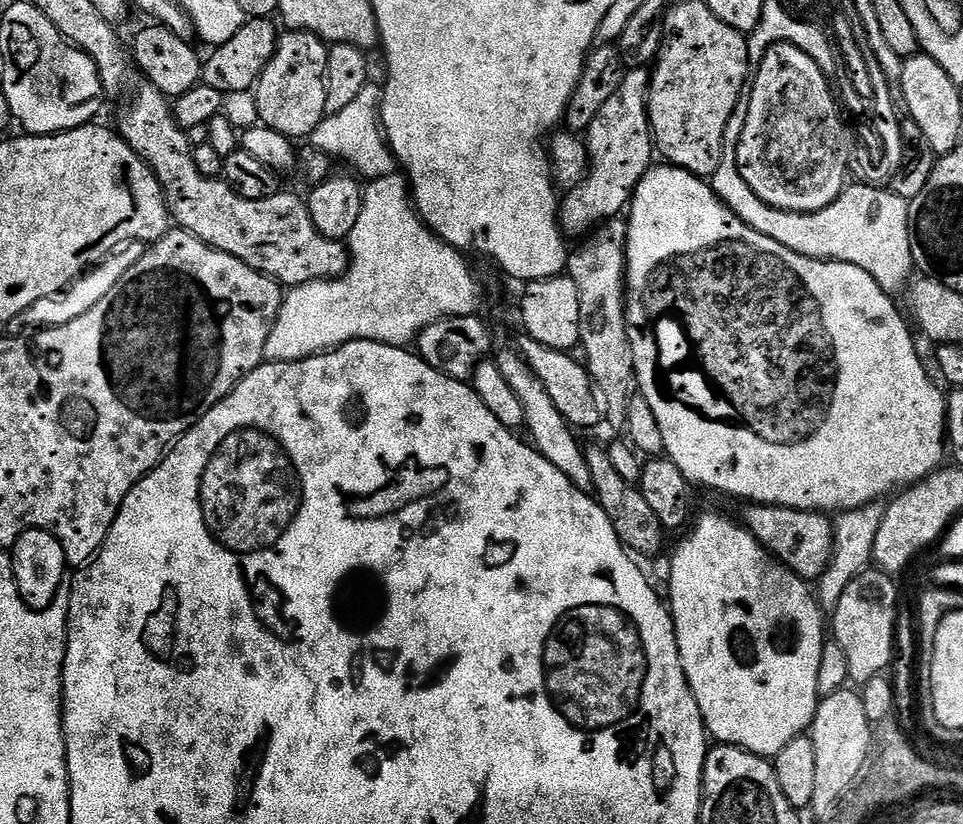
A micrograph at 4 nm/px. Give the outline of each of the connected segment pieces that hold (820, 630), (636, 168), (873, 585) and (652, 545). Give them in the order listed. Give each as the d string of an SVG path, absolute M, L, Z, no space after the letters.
M708 512L700 521L698 520L691 525L692 533L677 546L676 553L672 556L672 573L668 576L669 597L667 596L667 599L670 601L672 621L676 627L676 641L682 658L682 670L702 710L704 726L713 741L732 744L735 748L745 748L746 751L753 752L755 756L775 758L785 746L794 742L794 738L805 735L811 729L812 720L816 716L816 708L821 701L818 690L818 666L822 663L822 650L826 643L826 637L824 637L824 632L826 636L826 613L820 606L813 585L780 563L771 552L767 552L743 523L732 524L730 517L719 516L716 512Z
M628 68L625 71L618 90L598 110L598 118L588 127L586 143L588 146L588 159L590 167L588 174L581 184L567 193L568 197L560 200L560 227L569 237L583 238L593 231L605 220L619 217L629 207L632 194L636 191L642 178L653 167L654 141L652 139L652 126L648 117L648 86L650 72L648 68Z
M879 570L858 574L850 586L838 598L838 606L830 616L830 632L833 637L842 638L839 643L850 662L849 681L862 686L870 678L883 676L894 660L892 643L896 640L896 584L891 575Z
M601 446L601 448L592 449L589 447L585 451L584 457L590 466L595 499L599 500L602 510L610 518L624 547L635 553L637 557L658 555L664 548L666 530L662 526L662 522L658 522L658 517L646 502L646 498L642 498L639 487L626 482L626 478L619 476L618 469L610 462L607 447Z

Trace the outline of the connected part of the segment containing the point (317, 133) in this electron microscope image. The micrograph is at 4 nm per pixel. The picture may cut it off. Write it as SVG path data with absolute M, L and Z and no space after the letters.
M376 82L367 84L343 110L325 115L324 120L318 122L310 137L311 146L324 151L337 161L346 160L354 168L352 170L365 181L377 180L397 171L396 155L392 153L392 147L388 145L388 138L380 123L381 99L381 85Z

